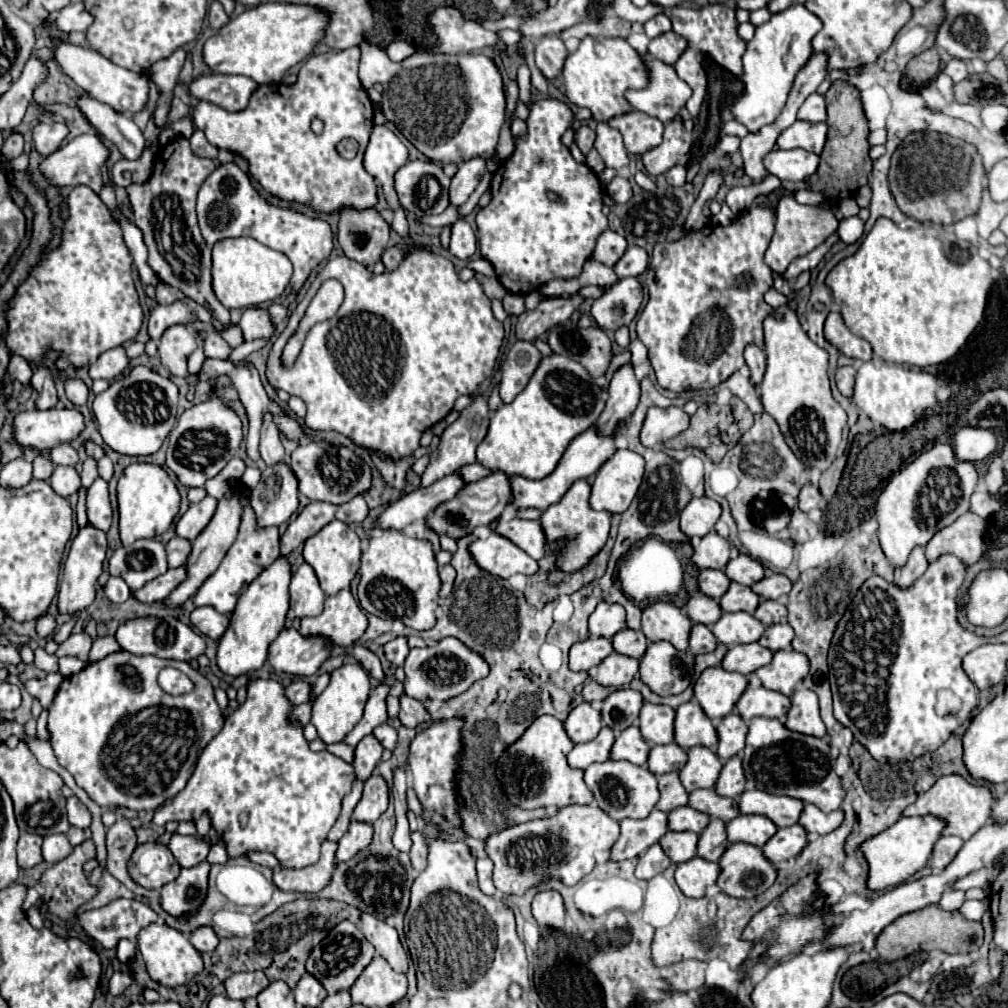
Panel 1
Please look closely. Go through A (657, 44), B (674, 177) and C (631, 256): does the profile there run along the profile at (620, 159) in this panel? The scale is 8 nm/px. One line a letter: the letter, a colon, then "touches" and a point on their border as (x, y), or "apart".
A: apart
B: apart
C: apart

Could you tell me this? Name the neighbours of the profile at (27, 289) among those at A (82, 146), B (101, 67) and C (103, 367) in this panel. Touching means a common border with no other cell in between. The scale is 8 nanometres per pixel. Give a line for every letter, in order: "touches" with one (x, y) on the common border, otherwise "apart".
A: touches (88, 187)
B: apart
C: touches (105, 351)

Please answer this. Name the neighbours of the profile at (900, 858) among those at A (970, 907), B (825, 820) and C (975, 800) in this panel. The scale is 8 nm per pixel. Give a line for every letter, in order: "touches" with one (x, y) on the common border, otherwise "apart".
A: apart
B: apart
C: touches (929, 815)

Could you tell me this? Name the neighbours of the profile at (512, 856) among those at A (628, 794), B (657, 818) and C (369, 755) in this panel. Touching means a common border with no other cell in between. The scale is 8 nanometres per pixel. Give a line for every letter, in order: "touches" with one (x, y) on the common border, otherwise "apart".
A: touches (604, 812)
B: touches (617, 835)
C: apart

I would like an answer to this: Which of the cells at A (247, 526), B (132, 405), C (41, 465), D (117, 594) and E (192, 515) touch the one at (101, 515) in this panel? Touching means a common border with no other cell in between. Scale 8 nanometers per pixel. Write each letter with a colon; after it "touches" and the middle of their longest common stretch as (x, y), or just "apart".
A: apart
B: apart
C: apart
D: apart
E: apart

